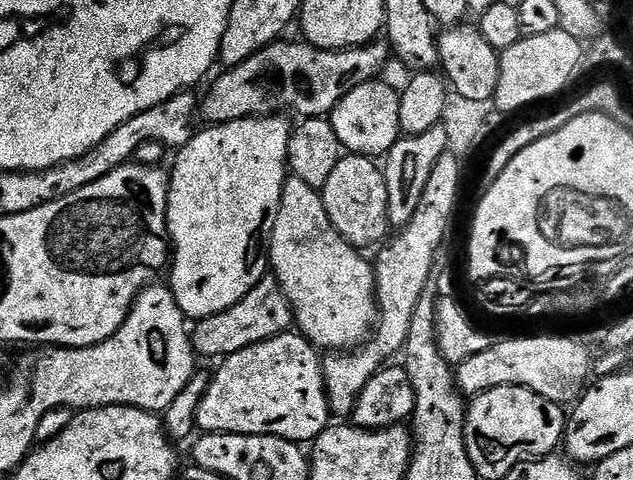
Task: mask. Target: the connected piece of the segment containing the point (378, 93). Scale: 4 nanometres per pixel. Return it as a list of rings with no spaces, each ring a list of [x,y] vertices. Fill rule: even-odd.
[[[375,78],[368,84],[356,86],[334,107],[328,119],[343,149],[356,156],[385,157],[394,143],[403,135],[400,126],[400,92],[390,84],[381,84]]]

